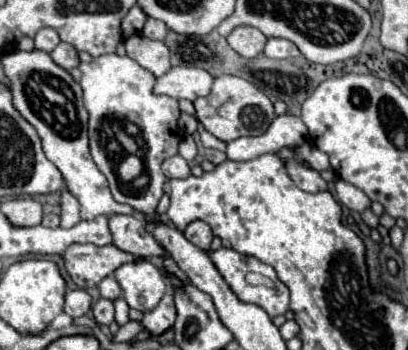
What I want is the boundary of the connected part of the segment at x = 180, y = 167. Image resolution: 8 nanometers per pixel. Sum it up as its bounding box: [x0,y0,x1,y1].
[162,156,190,180]

